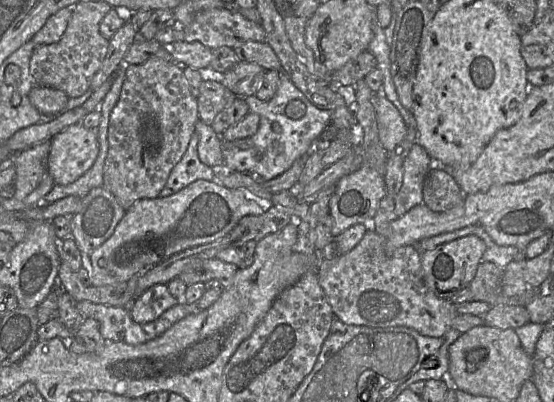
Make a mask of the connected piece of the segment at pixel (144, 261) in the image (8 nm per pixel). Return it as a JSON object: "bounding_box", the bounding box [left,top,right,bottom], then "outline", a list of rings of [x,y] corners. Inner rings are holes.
{"bounding_box":[87,180,272,286],"outline":[[[196,180],[167,197],[143,198],[125,210],[113,234],[87,258],[93,286],[126,282],[145,270],[163,262],[170,256],[189,248],[211,243],[227,234],[243,217],[263,214],[272,204],[270,200],[245,195],[241,190],[230,189],[218,182]]]}

